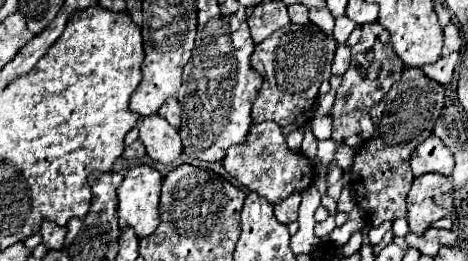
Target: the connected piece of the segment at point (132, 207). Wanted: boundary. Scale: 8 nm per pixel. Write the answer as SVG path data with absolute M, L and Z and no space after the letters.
M149 165L127 169L117 189L119 227L133 227L137 237L151 235L159 223L159 193L161 173Z

